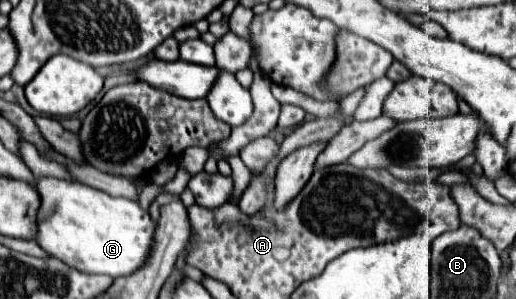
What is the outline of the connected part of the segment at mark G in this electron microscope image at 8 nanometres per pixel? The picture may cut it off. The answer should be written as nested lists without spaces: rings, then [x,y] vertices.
[[[42,177],[40,187],[40,223],[36,243],[68,267],[88,275],[108,275],[112,279],[132,275],[146,265],[154,247],[156,221],[138,201],[112,197],[104,191],[84,187],[66,179]]]

